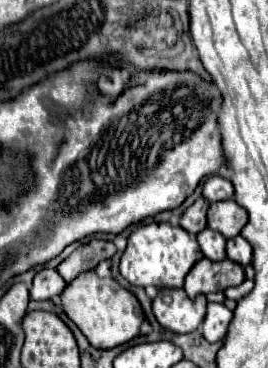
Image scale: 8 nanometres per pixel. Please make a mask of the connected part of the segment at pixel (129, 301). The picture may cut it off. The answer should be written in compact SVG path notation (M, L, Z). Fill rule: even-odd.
M93 270L83 272L67 284L61 300L65 314L77 324L77 328L95 348L113 348L129 342L139 334L139 326L143 322L143 308L139 300L113 278L99 278Z

